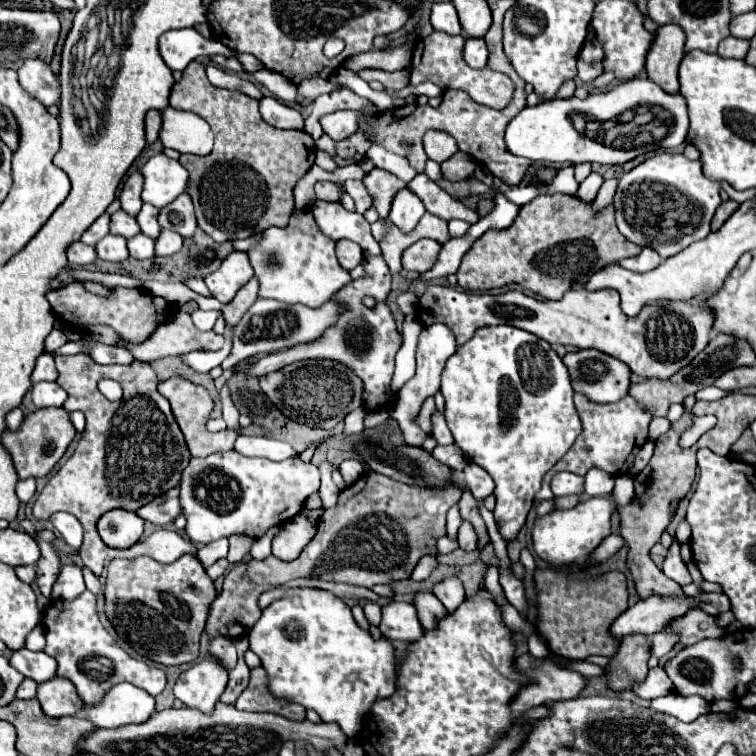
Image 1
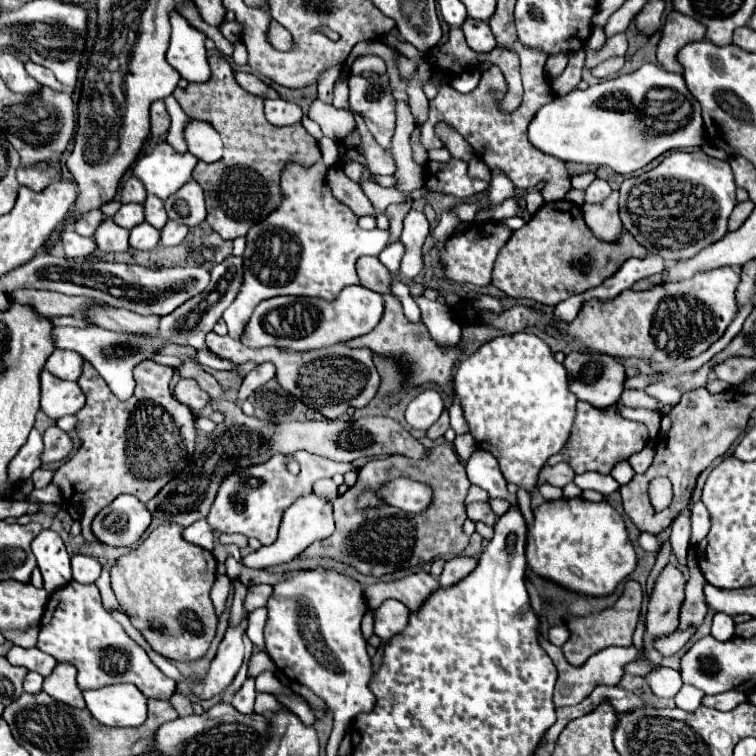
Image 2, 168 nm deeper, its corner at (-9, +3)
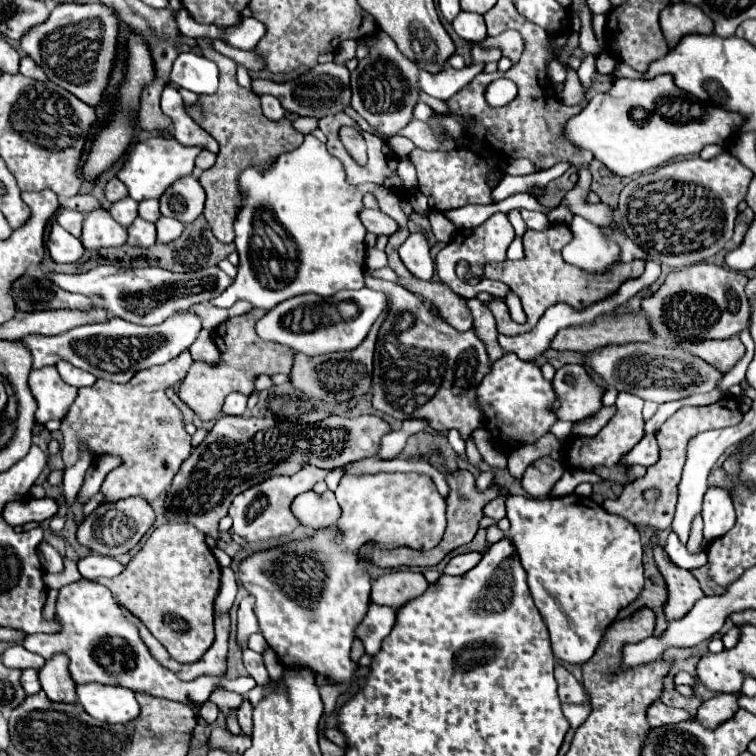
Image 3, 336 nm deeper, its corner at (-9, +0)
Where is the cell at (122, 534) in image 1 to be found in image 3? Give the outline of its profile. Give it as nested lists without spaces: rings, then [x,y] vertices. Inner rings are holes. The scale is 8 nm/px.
[[[131,497],[131,499],[121,499],[115,503],[103,503],[77,527],[77,541],[101,555],[115,557],[115,555],[131,551],[141,541],[141,537],[149,531],[153,521],[155,521],[155,511],[143,497]]]

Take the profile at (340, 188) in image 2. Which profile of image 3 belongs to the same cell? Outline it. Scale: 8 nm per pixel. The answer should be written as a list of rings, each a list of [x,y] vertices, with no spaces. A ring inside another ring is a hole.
[[[363,209],[359,213],[359,219],[365,225],[365,229],[375,233],[375,235],[387,235],[389,237],[391,233],[397,231],[397,223],[391,217],[387,217],[385,213],[381,213],[379,209]]]

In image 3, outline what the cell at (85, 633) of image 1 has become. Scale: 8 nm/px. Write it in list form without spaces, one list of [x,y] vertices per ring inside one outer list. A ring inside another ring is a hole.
[[[79,579],[75,583],[61,587],[57,597],[55,619],[61,625],[61,631],[57,631],[57,635],[47,635],[47,633],[27,635],[21,645],[27,651],[37,653],[45,659],[51,659],[51,655],[55,653],[65,653],[71,659],[69,673],[77,685],[83,683],[121,685],[135,693],[147,693],[151,697],[163,697],[181,703],[183,699],[191,699],[191,703],[205,703],[215,687],[223,687],[227,691],[235,691],[241,695],[249,693],[255,687],[253,677],[237,677],[231,681],[225,677],[199,677],[189,683],[177,679],[175,673],[161,667],[151,657],[151,653],[147,651],[145,643],[137,633],[137,627],[123,619],[111,591],[107,591],[107,587],[99,583]]]

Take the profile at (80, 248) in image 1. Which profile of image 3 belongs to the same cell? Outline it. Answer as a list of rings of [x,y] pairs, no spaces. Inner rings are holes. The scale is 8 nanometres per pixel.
[[[55,219],[51,225],[51,237],[47,241],[47,249],[57,263],[75,263],[85,253],[81,239],[73,237],[69,231],[59,227]]]

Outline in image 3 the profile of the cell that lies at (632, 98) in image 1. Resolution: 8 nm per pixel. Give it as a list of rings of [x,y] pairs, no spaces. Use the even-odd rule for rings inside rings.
[[[659,75],[655,79],[615,79],[611,91],[597,93],[581,113],[567,119],[563,127],[563,137],[577,149],[587,149],[593,153],[595,159],[599,159],[611,173],[619,177],[633,177],[637,173],[649,171],[653,167],[663,165],[669,159],[675,157],[687,157],[687,155],[699,155],[699,151],[709,143],[725,143],[725,139],[731,137],[731,133],[739,127],[743,119],[739,115],[727,113],[721,107],[715,107],[707,101],[701,101],[693,97],[691,93],[679,89],[671,75]],[[633,109],[641,111],[639,121],[631,117]]]

